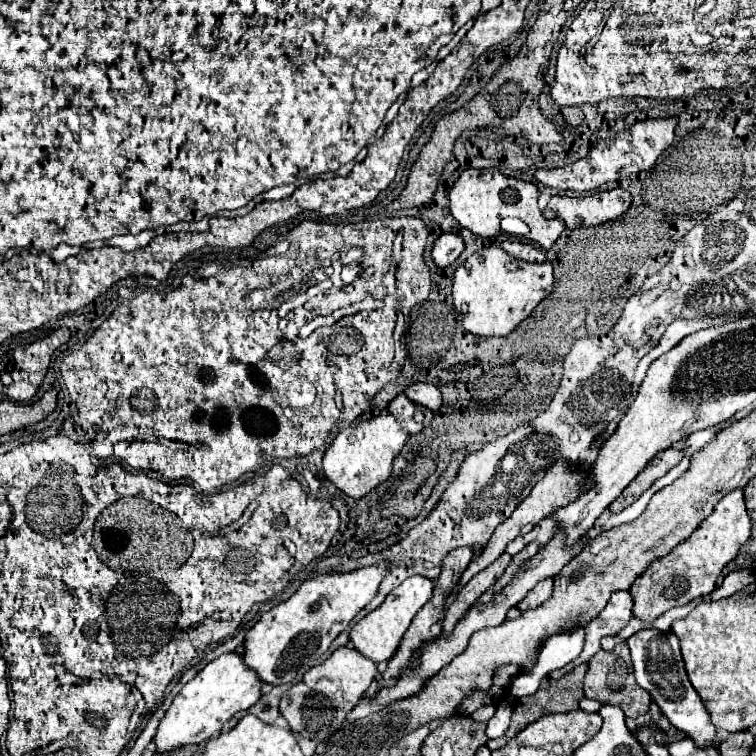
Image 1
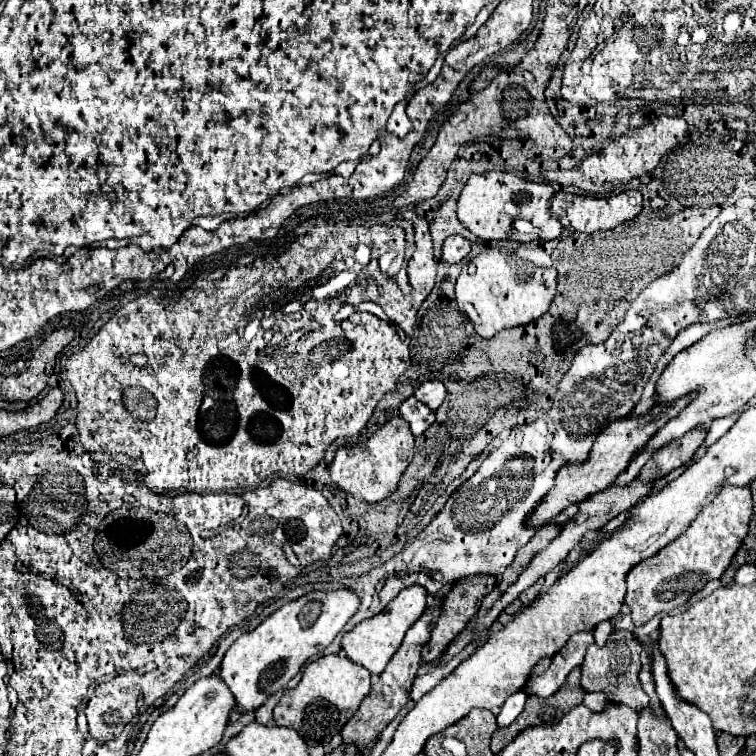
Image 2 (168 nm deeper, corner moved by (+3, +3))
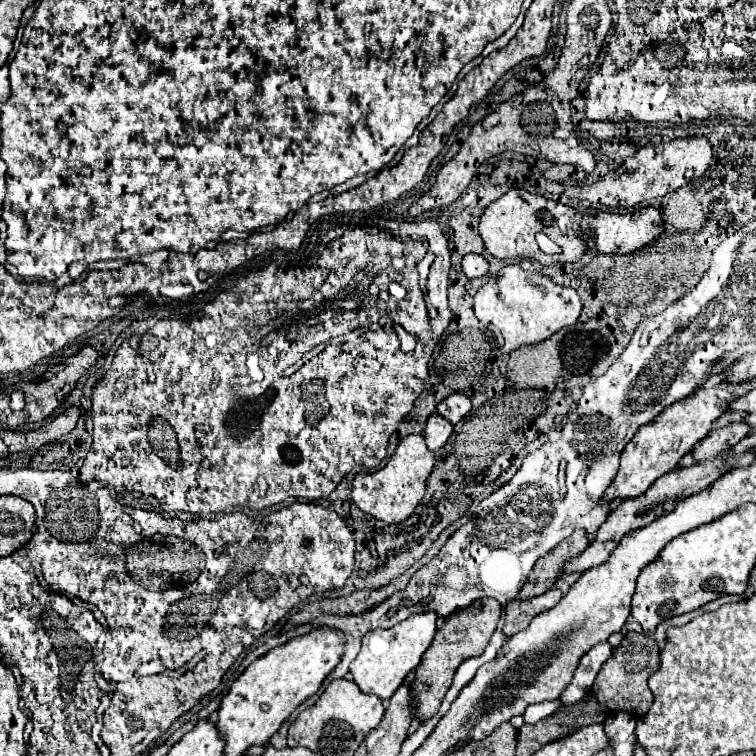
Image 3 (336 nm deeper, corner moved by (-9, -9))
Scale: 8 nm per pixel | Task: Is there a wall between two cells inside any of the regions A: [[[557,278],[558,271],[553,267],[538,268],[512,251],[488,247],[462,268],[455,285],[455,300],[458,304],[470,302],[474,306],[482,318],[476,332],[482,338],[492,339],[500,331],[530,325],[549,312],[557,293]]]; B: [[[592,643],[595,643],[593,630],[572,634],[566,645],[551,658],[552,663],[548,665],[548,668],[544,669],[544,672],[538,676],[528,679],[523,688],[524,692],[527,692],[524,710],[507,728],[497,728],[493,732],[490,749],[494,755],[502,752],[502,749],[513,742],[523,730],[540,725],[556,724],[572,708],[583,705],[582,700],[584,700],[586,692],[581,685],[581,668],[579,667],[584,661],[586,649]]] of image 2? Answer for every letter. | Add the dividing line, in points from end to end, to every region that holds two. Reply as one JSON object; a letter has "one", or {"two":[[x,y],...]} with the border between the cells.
{"A":"one","B":{"two":[[578,667],[576,666],[560,687],[548,697],[527,695]]}}

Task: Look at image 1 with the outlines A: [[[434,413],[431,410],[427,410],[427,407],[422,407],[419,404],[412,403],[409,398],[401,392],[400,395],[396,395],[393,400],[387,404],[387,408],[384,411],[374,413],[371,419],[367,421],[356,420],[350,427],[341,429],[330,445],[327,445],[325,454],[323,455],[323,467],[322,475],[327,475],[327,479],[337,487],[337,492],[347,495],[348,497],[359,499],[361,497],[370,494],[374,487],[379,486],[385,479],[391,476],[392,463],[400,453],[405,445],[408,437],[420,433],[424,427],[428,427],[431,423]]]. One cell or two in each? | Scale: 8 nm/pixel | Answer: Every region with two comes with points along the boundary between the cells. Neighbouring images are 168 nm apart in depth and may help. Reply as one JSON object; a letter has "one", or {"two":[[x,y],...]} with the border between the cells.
{"A":{"two":[[386,409],[394,420],[410,435]]}}

